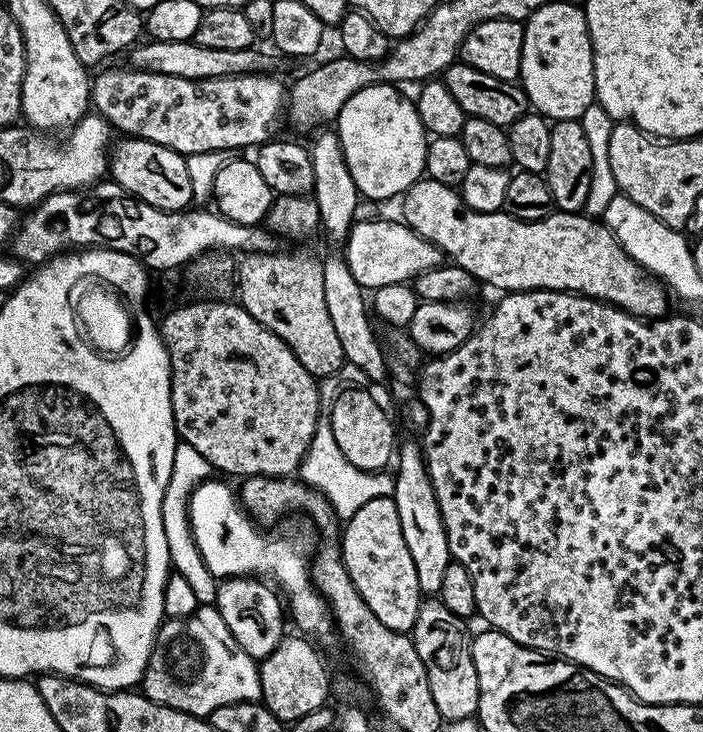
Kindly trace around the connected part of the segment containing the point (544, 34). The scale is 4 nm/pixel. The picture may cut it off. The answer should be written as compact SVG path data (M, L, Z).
M549 2L542 6L524 24L522 42L522 62L520 63L519 83L528 96L528 103L539 115L549 121L579 120L583 111L596 100L594 82L594 58L592 43L588 37L588 23L583 7L577 4L556 4Z

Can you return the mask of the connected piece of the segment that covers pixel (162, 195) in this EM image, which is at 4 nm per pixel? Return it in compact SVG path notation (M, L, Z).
M133 136L124 138L118 144L119 142L115 145L109 161L110 176L116 184L155 209L178 212L191 205L193 191L185 155Z

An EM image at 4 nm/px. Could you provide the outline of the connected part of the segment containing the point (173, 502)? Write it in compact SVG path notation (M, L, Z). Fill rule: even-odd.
M183 442L177 443L174 450L174 466L170 470L170 482L162 498L162 526L166 530L166 546L170 550L171 567L175 575L186 578L190 590L194 590L194 598L204 606L215 605L218 580L212 575L206 562L202 562L202 554L198 550L188 521L188 503L191 502L195 489L208 480L213 472L212 464L206 462L206 458L202 458L202 454L194 450L194 446Z

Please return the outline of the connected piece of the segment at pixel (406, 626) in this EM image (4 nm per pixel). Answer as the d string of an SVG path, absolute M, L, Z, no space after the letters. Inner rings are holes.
M392 496L374 498L374 502L366 502L358 514L354 514L343 525L340 537L340 553L344 559L346 570L350 574L350 582L362 596L362 602L370 606L374 618L382 622L382 626L390 626L390 630L411 633L420 613L422 593L418 586L418 573L414 571L414 561L410 558L410 550L406 550L406 538L402 538L402 522L398 522L398 506Z

